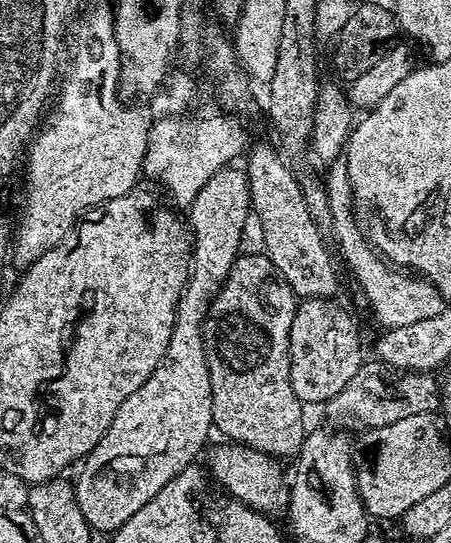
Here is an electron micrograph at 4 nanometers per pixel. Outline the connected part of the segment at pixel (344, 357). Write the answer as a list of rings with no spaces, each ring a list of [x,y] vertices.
[[[335,298],[300,299],[290,325],[290,381],[294,385],[294,393],[304,405],[327,405],[334,396],[342,393],[342,389],[346,389],[350,377],[354,377],[362,365],[356,323],[351,313],[336,302]]]

